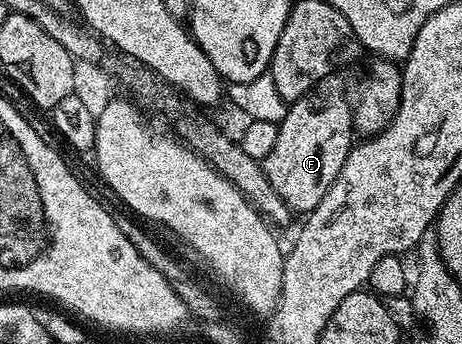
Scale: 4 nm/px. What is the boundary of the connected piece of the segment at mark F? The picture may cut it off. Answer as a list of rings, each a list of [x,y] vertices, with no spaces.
[[[334,73],[319,82],[306,95],[288,104],[277,129],[275,149],[267,153],[263,170],[271,189],[287,201],[290,212],[308,213],[323,201],[323,193],[331,189],[347,153],[355,142],[353,103],[345,96],[345,83]]]

